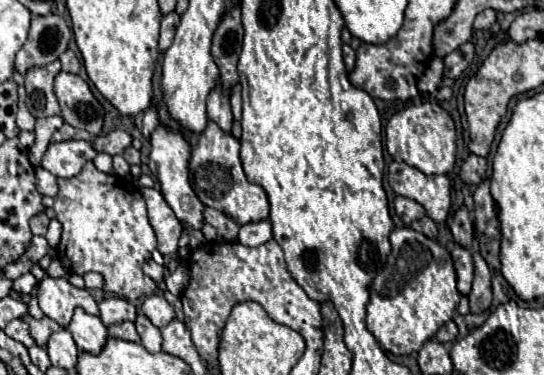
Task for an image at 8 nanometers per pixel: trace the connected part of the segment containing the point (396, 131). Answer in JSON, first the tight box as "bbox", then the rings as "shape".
{"bbox":[385,103,455,175],"shape":[[[437,103],[411,105],[395,113],[385,127],[385,145],[395,161],[417,167],[425,175],[449,175],[455,167],[455,125]]]}

